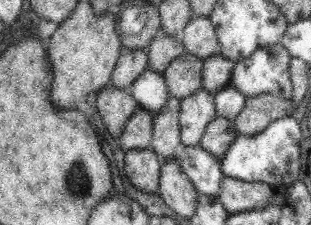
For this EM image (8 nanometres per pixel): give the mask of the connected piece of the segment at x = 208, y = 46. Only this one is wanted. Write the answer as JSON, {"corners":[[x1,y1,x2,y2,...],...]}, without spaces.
{"corners":[[192,16,179,38,184,50,201,60,219,54,218,35,210,18]]}

